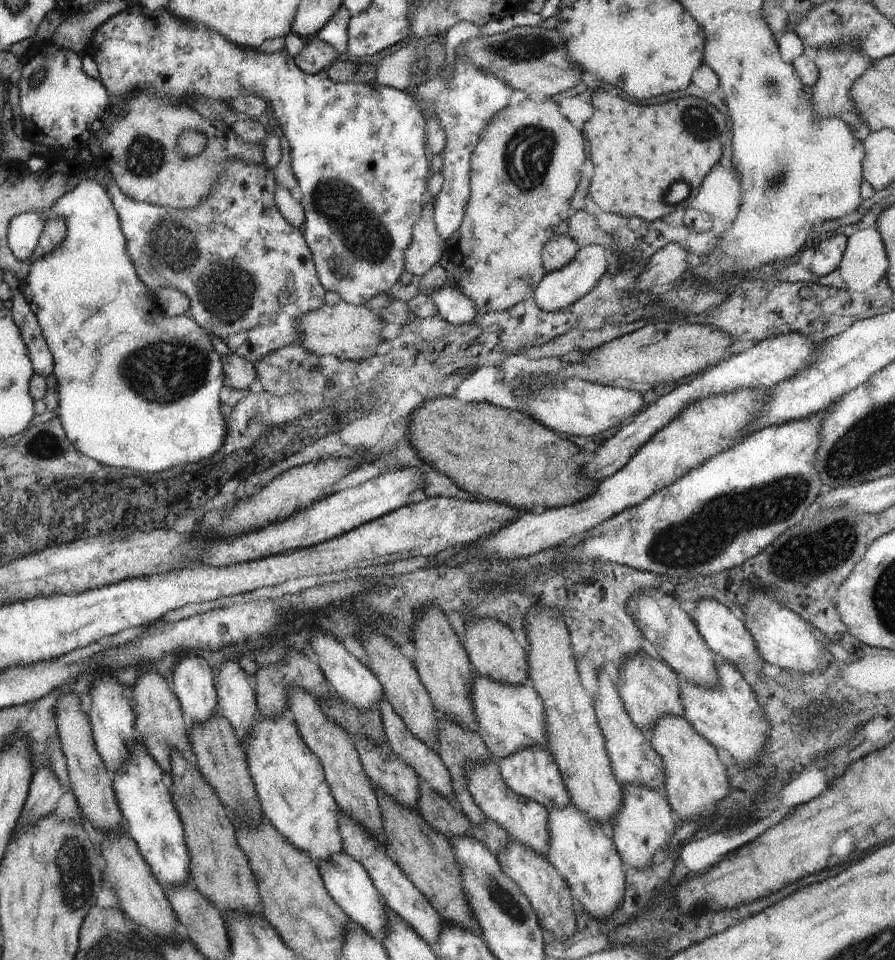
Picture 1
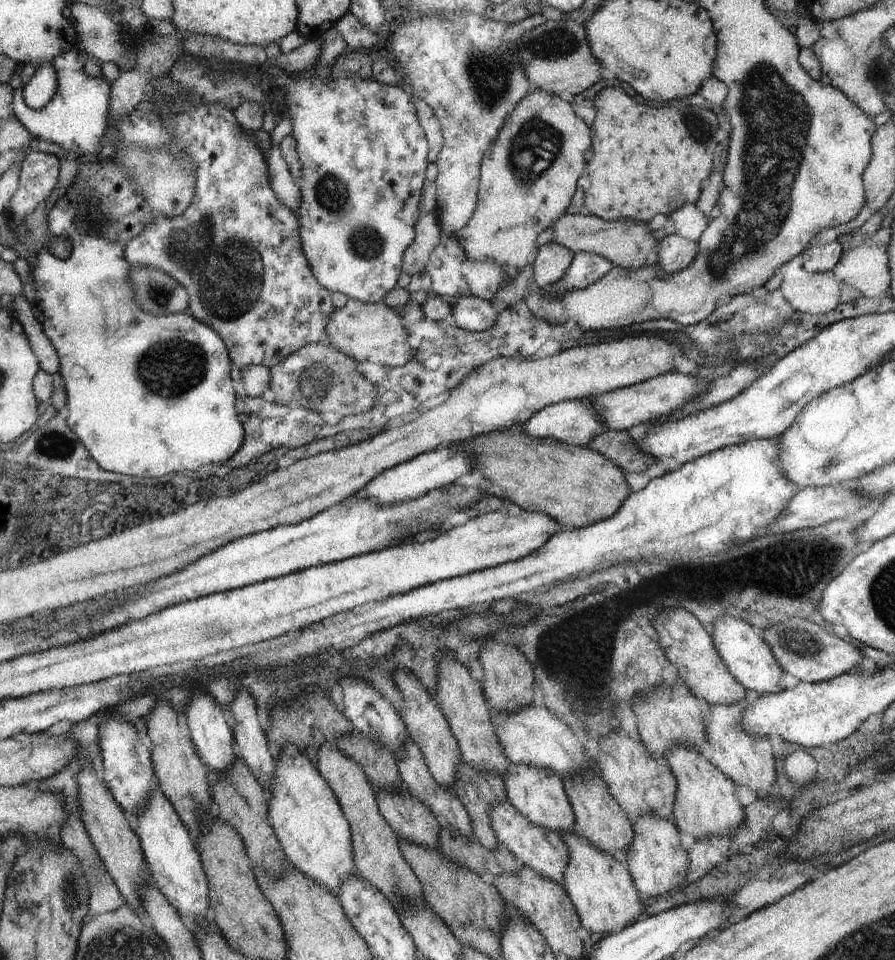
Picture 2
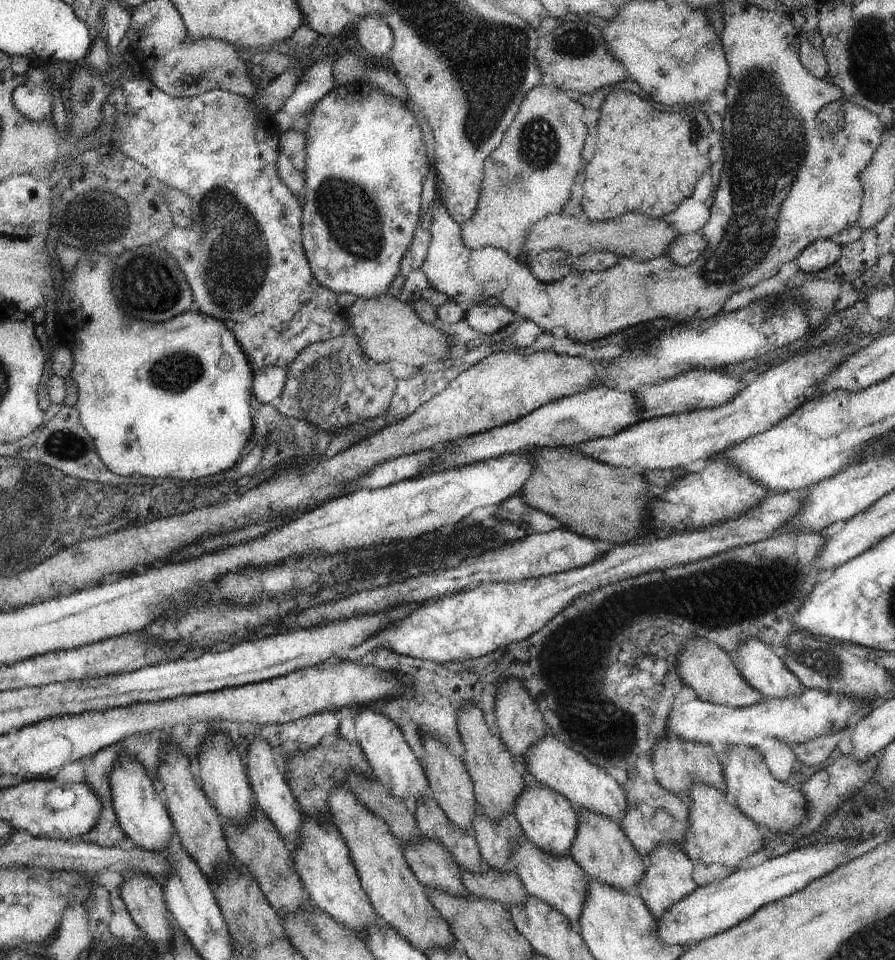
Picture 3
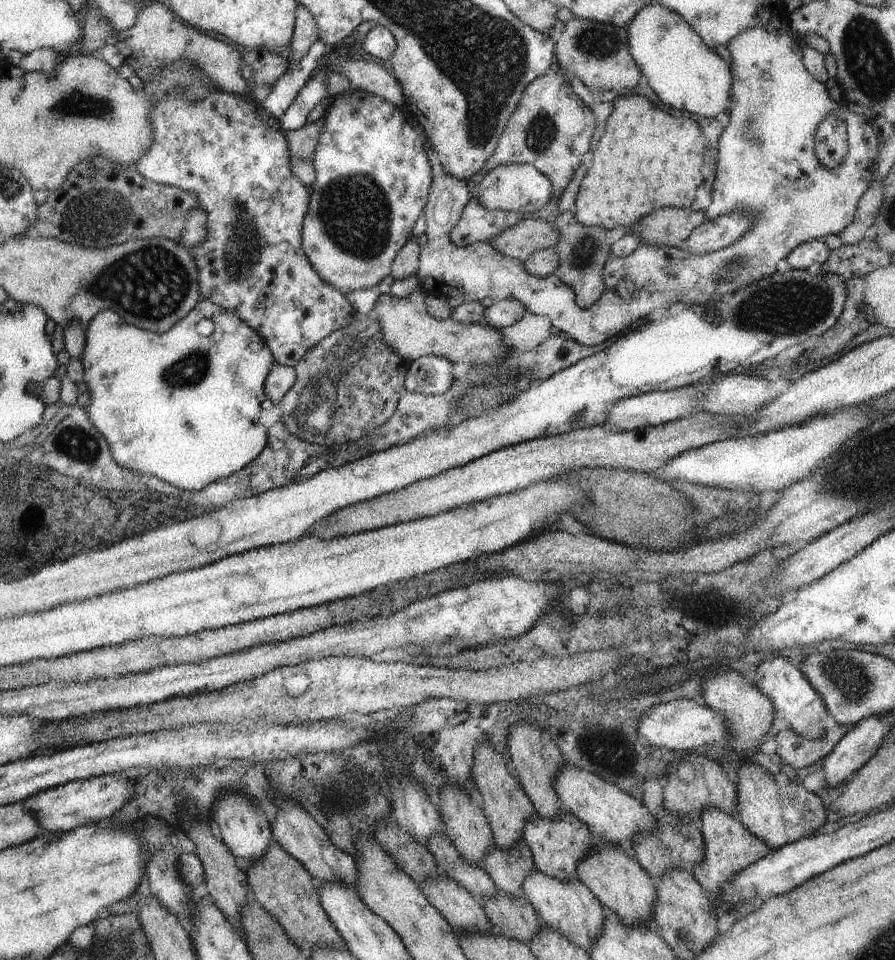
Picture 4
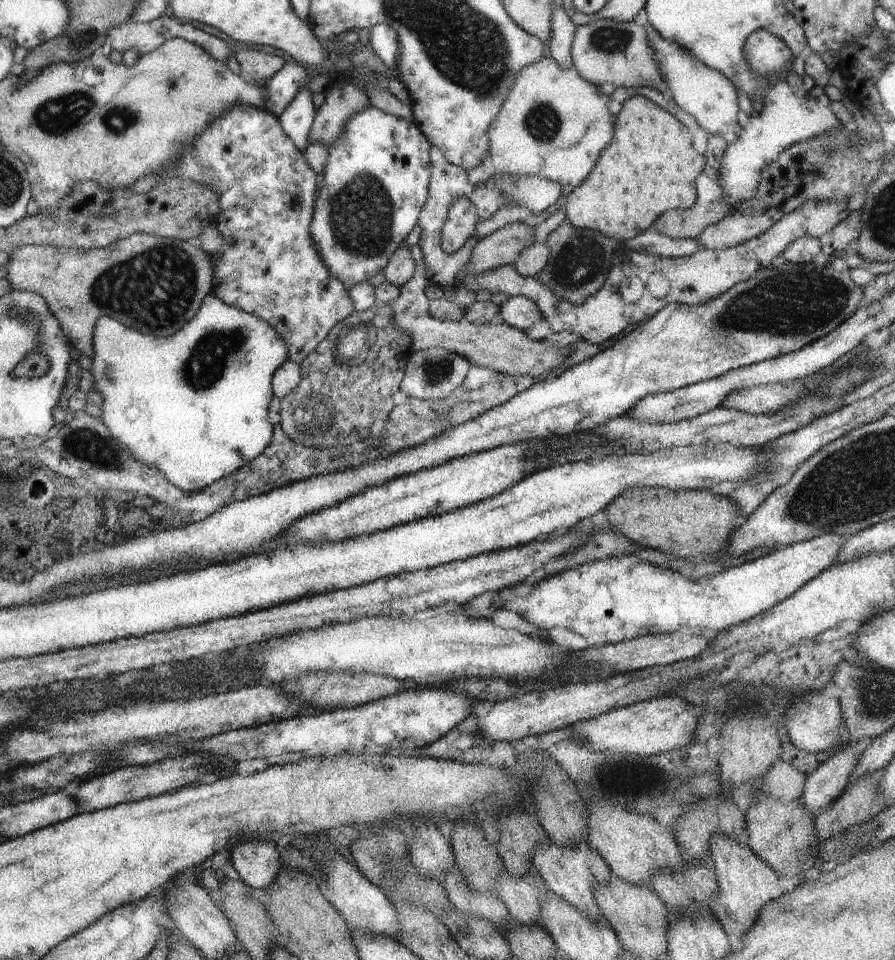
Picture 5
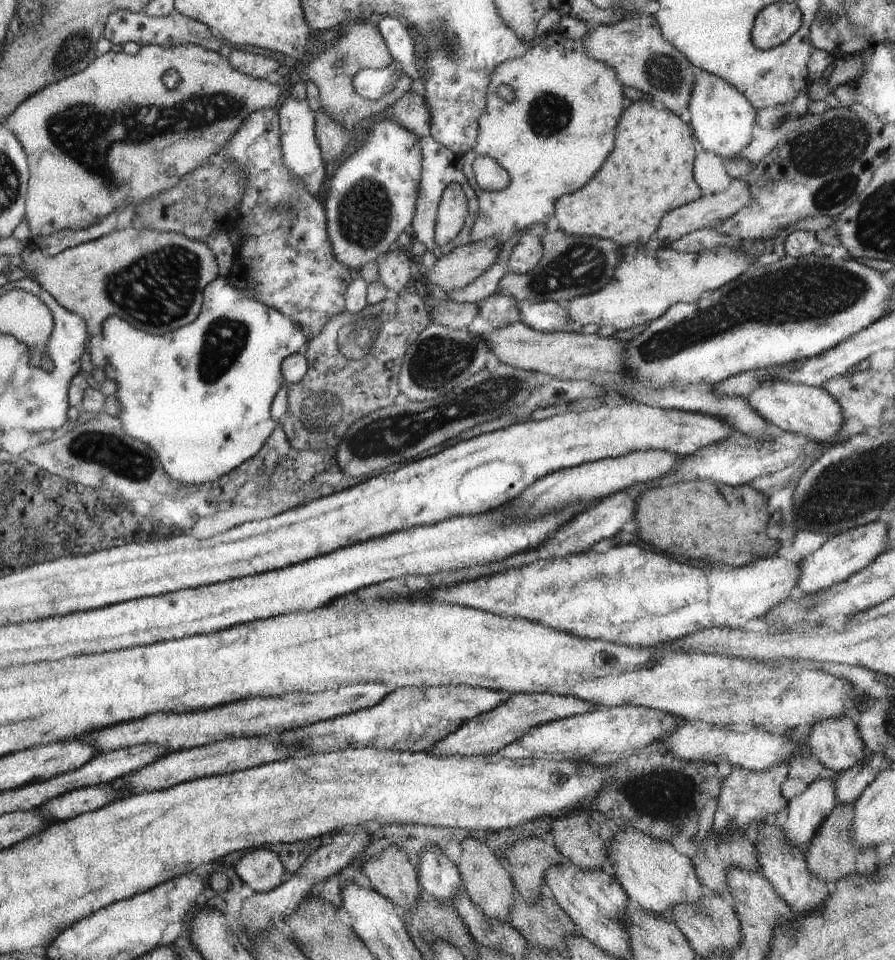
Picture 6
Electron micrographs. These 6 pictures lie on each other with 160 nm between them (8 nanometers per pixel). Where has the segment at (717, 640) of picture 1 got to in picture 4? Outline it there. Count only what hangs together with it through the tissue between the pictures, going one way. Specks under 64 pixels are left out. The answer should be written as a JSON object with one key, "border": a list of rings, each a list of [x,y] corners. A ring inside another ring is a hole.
{"border":[[[779,653],[778,656],[763,660],[757,667],[754,684],[771,700],[775,708],[774,715],[784,719],[795,733],[815,739],[825,731],[819,724],[827,711],[822,697],[812,688],[803,672],[788,662],[785,654]]]}

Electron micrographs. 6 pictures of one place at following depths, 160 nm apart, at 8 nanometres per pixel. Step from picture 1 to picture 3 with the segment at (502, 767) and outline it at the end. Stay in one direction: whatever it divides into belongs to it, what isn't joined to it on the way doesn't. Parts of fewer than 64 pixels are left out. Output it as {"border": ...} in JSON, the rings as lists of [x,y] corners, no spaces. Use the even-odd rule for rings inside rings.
{"border":[[[540,781],[525,784],[522,792],[515,800],[514,813],[522,827],[523,834],[528,837],[541,851],[549,852],[554,856],[568,855],[576,831],[578,819],[574,804],[563,794],[553,791]]]}

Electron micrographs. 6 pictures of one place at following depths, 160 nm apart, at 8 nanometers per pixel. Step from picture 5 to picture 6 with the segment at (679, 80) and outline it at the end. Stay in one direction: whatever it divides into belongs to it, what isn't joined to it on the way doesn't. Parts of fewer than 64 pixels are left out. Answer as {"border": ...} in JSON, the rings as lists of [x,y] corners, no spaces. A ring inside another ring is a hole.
{"border":[[[697,71],[697,79],[687,109],[690,112],[689,126],[697,145],[721,159],[729,160],[742,156],[742,148],[746,148],[752,140],[752,128],[757,125],[758,113],[741,92],[726,84],[718,76]]]}

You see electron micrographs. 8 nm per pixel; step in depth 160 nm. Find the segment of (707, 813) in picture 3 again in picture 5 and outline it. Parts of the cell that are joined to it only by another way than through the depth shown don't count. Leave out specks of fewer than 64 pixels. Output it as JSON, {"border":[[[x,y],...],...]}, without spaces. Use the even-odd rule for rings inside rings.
{"border":[[[716,835],[709,842],[711,859],[717,882],[717,893],[712,910],[725,928],[726,934],[745,935],[757,919],[761,908],[782,896],[777,874],[747,845],[742,845],[724,835]]]}

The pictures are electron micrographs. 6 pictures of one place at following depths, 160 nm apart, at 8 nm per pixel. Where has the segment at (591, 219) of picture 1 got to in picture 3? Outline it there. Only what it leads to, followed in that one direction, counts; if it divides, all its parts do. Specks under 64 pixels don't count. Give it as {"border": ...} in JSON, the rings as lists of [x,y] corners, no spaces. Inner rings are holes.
{"border":[[[556,213],[535,222],[528,230],[527,239],[524,241],[527,257],[524,260],[528,261],[544,251],[558,249],[572,256],[608,251],[618,258],[644,262],[660,254],[667,254],[670,243],[676,236],[678,233],[663,218],[647,217],[642,213],[624,213],[616,219],[598,222],[578,214]]]}

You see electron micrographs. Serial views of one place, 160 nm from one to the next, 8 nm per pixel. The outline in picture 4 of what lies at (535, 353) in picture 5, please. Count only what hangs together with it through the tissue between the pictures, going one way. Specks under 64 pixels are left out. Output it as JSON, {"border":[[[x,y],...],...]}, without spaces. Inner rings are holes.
{"border":[[[420,286],[406,298],[380,295],[371,315],[379,322],[384,342],[408,363],[426,355],[448,359],[451,363],[470,362],[496,365],[502,362],[510,349],[503,343],[501,331],[484,323],[460,324],[455,320],[436,320],[424,309],[426,295]]]}

